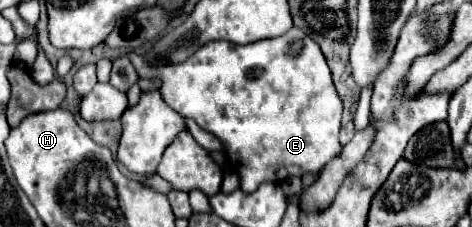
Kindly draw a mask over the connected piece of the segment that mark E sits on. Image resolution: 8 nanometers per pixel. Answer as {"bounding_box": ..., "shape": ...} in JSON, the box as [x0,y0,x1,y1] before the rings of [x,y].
{"bounding_box":[110,28,343,192],"shape":[[[291,28],[289,32],[285,32],[279,38],[267,38],[267,40],[259,40],[259,42],[245,44],[245,46],[227,44],[225,40],[217,40],[217,42],[211,42],[211,44],[205,44],[203,48],[199,48],[199,52],[195,52],[195,56],[191,56],[191,60],[187,60],[183,64],[175,64],[175,66],[150,66],[144,62],[140,55],[129,48],[128,51],[124,51],[118,57],[110,58],[110,60],[113,62],[115,59],[125,55],[128,56],[140,77],[159,77],[163,80],[163,86],[161,86],[159,92],[163,96],[163,102],[171,110],[175,110],[181,116],[193,118],[203,130],[215,134],[223,142],[225,154],[227,154],[231,166],[237,170],[237,174],[241,178],[241,190],[245,190],[245,192],[255,192],[255,188],[259,188],[259,184],[263,184],[263,182],[281,182],[281,180],[285,180],[289,176],[303,176],[307,172],[319,172],[341,150],[339,126],[341,126],[343,102],[341,102],[341,98],[339,98],[339,94],[335,90],[335,84],[331,80],[331,70],[329,70],[329,66],[325,62],[325,56],[323,56],[319,44],[313,42],[305,32],[299,32],[299,28]]]}

